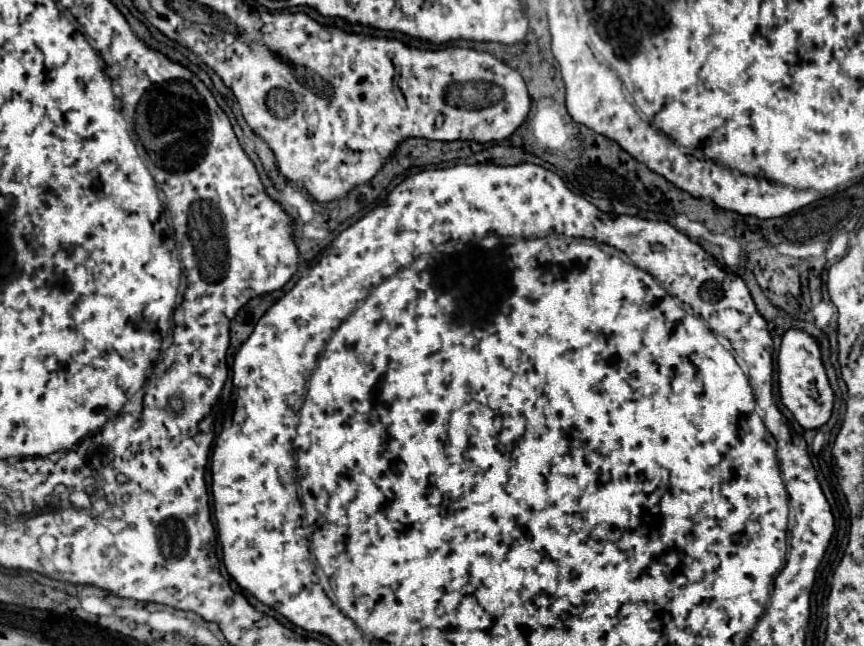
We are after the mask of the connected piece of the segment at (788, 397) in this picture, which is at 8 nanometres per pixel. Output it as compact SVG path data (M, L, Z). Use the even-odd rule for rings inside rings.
M790 328L782 336L778 352L778 382L782 404L794 414L794 418L802 428L820 428L830 420L834 406L834 392L830 388L826 368L822 364L820 344L814 336L798 328Z

